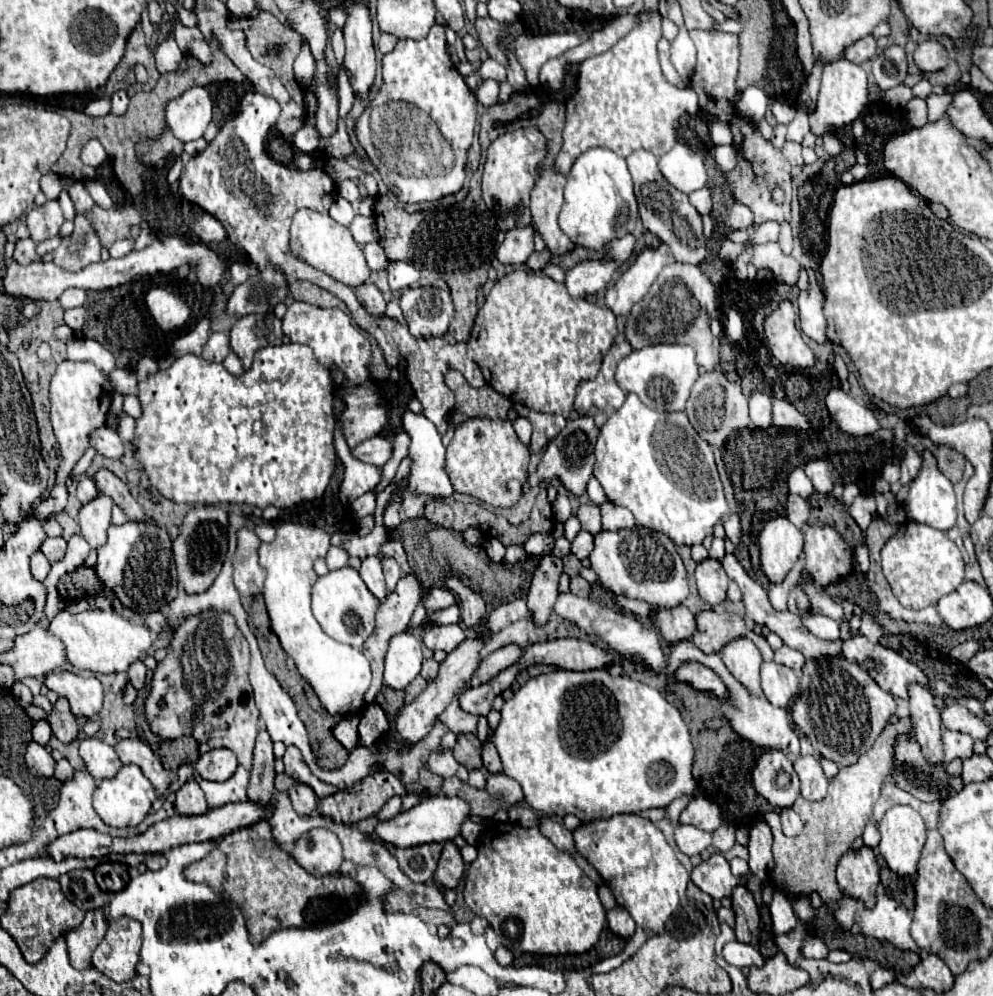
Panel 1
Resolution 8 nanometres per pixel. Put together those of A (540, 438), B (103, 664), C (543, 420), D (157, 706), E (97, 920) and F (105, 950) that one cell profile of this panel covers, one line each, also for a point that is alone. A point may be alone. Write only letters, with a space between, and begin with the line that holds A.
A C
B
D
E
F

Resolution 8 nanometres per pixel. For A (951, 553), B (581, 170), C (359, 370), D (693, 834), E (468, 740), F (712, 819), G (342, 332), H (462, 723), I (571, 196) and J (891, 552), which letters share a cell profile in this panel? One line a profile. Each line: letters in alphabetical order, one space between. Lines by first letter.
A J
B I
C G
D
E
F
H

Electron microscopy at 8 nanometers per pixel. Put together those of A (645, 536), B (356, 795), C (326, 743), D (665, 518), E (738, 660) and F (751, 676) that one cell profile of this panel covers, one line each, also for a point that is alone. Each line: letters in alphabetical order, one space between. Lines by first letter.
A
B
C
D
E F

